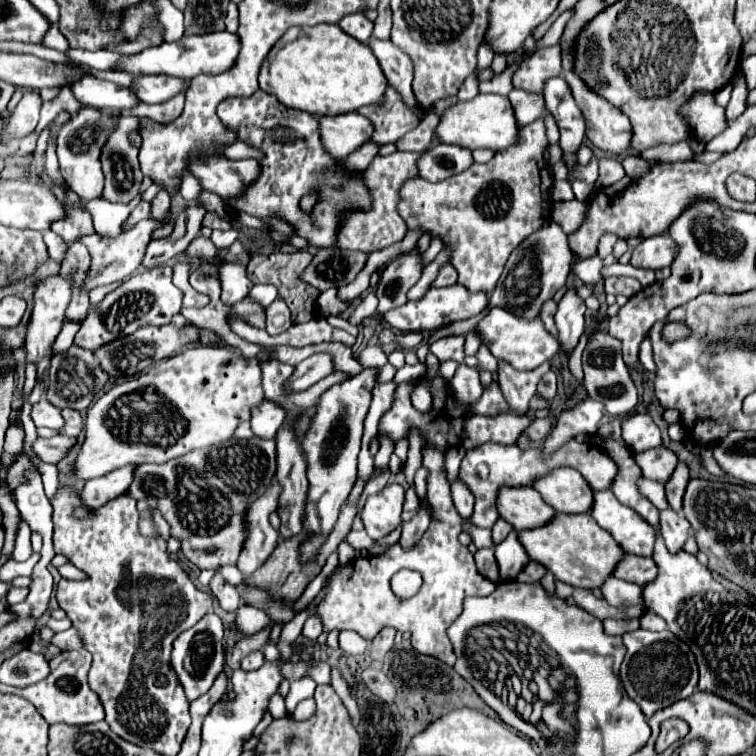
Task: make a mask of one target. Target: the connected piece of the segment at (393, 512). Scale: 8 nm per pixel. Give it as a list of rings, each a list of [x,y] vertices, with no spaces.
[[[388,484],[382,492],[366,500],[360,518],[372,540],[380,540],[400,526],[402,504],[404,488],[400,484]]]

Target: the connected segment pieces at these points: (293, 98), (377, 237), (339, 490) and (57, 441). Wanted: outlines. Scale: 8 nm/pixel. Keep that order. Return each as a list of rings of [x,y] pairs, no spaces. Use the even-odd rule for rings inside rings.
[[[338,24],[286,30],[262,62],[258,82],[264,92],[276,96],[288,108],[298,108],[314,116],[354,112],[360,106],[380,102],[386,90],[386,78],[370,46],[342,32]]]
[[[392,152],[390,156],[376,156],[370,166],[362,172],[366,190],[372,198],[372,206],[362,210],[362,208],[350,208],[340,216],[338,222],[338,232],[336,232],[336,248],[346,248],[346,250],[362,250],[362,252],[374,252],[382,250],[390,244],[400,242],[406,236],[406,224],[396,212],[398,204],[398,188],[402,180],[416,178],[418,170],[414,168],[416,160],[420,154],[414,152]]]
[[[362,370],[358,376],[334,384],[320,396],[310,432],[306,436],[310,486],[306,498],[304,530],[310,530],[312,538],[302,546],[302,562],[308,562],[310,554],[316,554],[318,540],[322,540],[322,532],[330,532],[334,520],[338,518],[340,506],[344,504],[354,486],[360,438],[362,438],[362,422],[366,418],[372,400],[372,388],[376,386],[376,378],[378,378],[376,370]]]
[[[54,436],[54,438],[38,438],[34,442],[36,454],[50,464],[58,464],[62,458],[68,456],[70,448],[76,444],[76,438],[68,436]]]

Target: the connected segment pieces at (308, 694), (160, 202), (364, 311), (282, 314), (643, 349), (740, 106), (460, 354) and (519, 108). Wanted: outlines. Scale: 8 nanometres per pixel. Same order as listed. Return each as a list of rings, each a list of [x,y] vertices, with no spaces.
[[[300,678],[296,682],[290,682],[290,690],[286,694],[286,710],[292,712],[298,706],[298,702],[312,698],[314,688],[316,688],[316,682],[312,682],[310,678]]]
[[[160,190],[150,204],[152,204],[152,216],[154,218],[164,218],[170,212],[170,196],[168,196],[168,192]]]
[[[375,292],[369,293],[365,298],[362,299],[355,311],[353,311],[352,315],[348,319],[349,322],[359,326],[365,317],[372,316],[376,313],[377,306],[378,298]]]
[[[280,296],[266,308],[266,316],[268,316],[266,332],[280,334],[286,328],[290,328],[290,310],[288,310],[286,302]]]
[[[646,334],[642,344],[640,344],[640,362],[648,372],[654,372],[654,360],[652,360],[652,346],[650,346],[650,336]]]
[[[744,76],[734,84],[734,90],[732,90],[732,98],[726,106],[726,118],[736,118],[740,116],[744,110],[746,110],[746,84],[744,84]]]
[[[446,336],[430,344],[430,352],[440,360],[464,360],[464,336]]]
[[[512,90],[508,94],[508,100],[514,108],[514,116],[516,122],[520,126],[534,122],[536,118],[544,118],[548,114],[545,107],[545,100],[543,94],[534,94],[522,92],[522,90]]]

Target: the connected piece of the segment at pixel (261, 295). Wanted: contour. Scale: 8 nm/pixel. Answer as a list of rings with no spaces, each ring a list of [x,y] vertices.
[[[256,284],[250,290],[250,298],[254,298],[256,302],[260,302],[266,308],[274,300],[274,286],[272,284]]]

